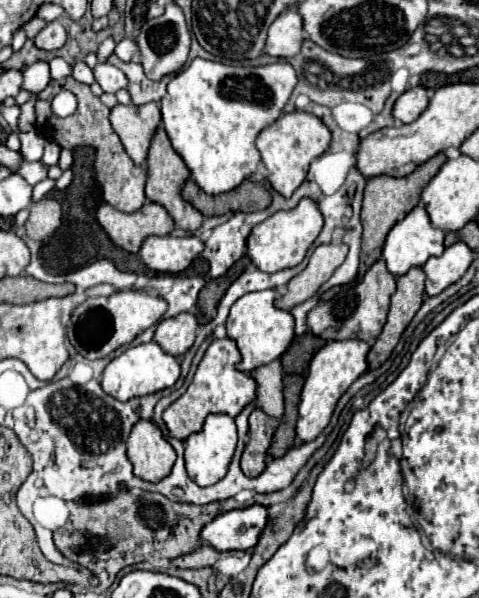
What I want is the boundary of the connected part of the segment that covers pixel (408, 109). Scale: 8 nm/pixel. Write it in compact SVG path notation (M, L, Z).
M422 86L406 90L392 108L392 116L404 124L414 122L428 106L428 92Z

